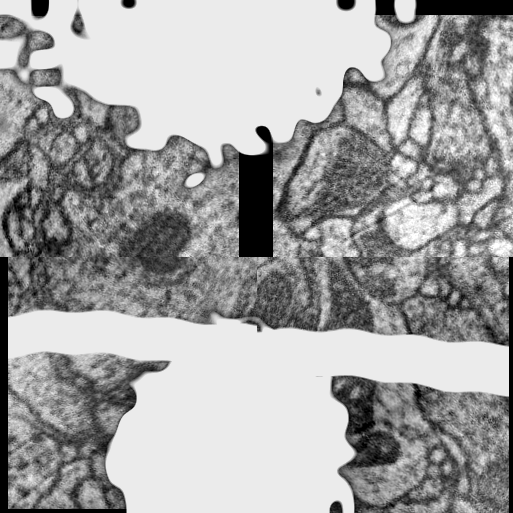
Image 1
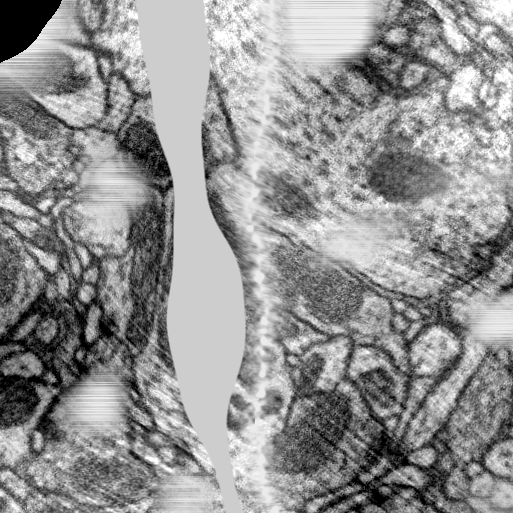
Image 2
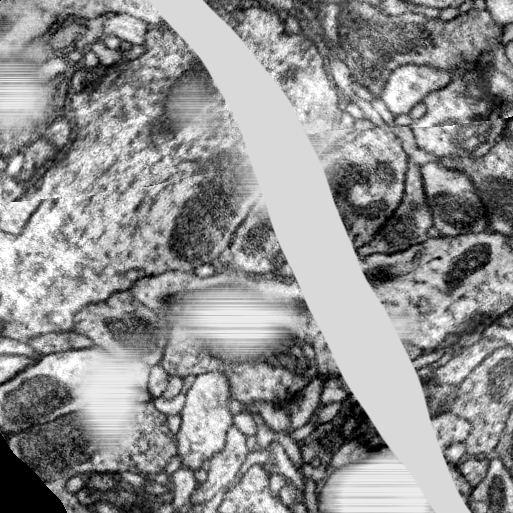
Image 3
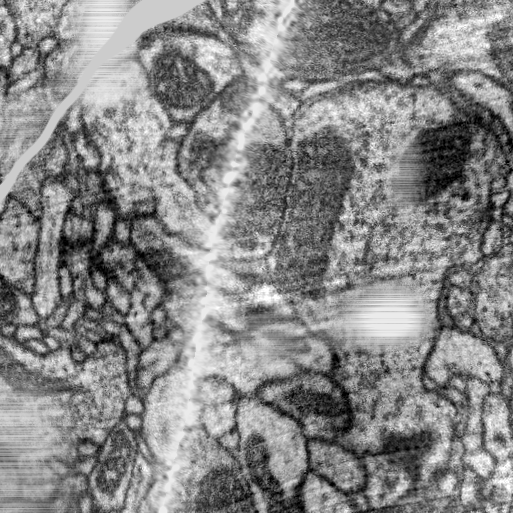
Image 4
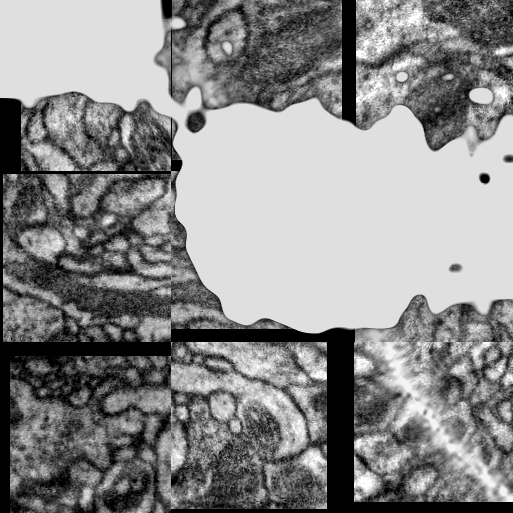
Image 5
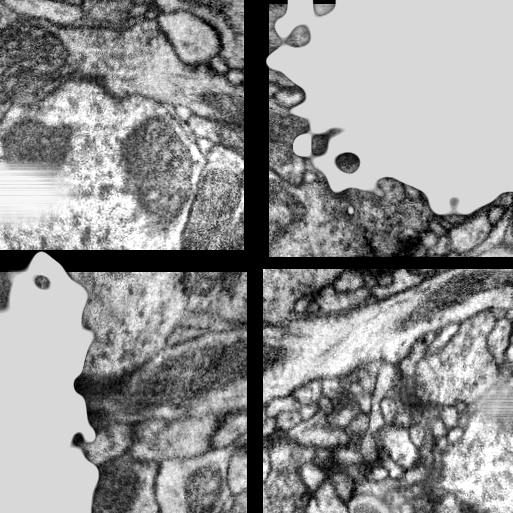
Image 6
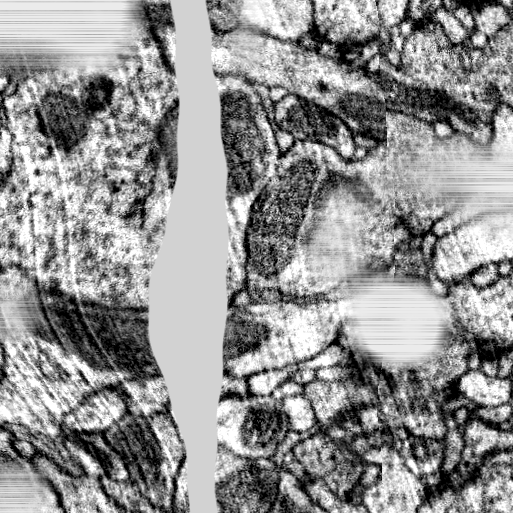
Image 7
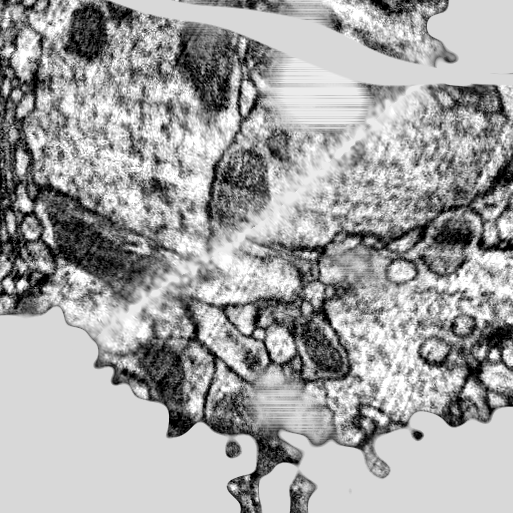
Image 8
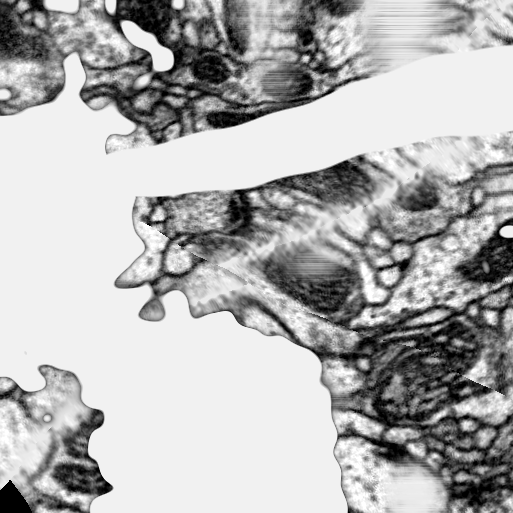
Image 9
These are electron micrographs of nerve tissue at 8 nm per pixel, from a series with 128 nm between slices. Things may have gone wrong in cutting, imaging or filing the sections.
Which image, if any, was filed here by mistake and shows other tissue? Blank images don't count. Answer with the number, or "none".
9

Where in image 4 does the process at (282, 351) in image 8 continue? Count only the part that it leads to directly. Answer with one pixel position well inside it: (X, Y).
(218, 420)

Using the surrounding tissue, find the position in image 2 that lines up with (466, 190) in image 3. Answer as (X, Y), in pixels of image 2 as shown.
(331, 393)

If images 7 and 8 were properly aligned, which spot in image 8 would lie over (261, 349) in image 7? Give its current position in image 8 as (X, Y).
(253, 292)

